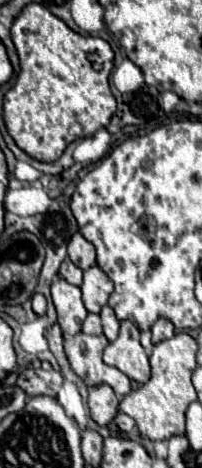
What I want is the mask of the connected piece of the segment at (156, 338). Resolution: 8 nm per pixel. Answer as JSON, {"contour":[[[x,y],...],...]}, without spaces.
{"contour":[[[157,319],[155,325],[151,327],[151,331],[153,331],[153,343],[159,343],[159,341],[175,335],[175,327],[169,319]]]}

